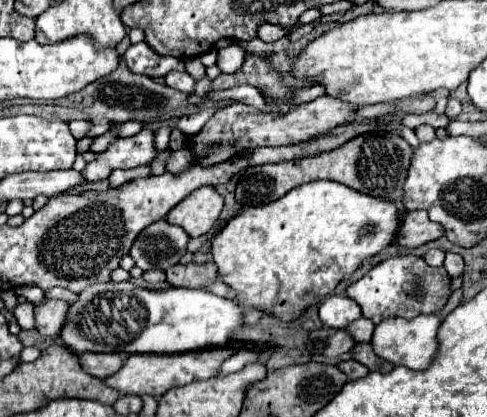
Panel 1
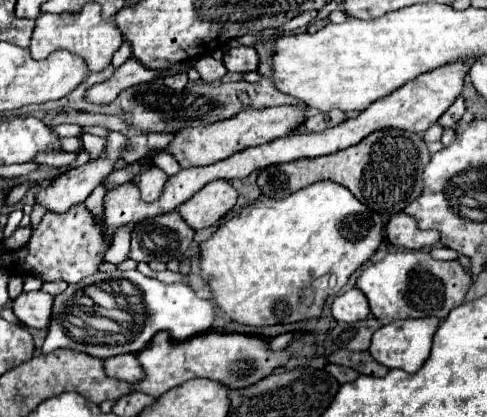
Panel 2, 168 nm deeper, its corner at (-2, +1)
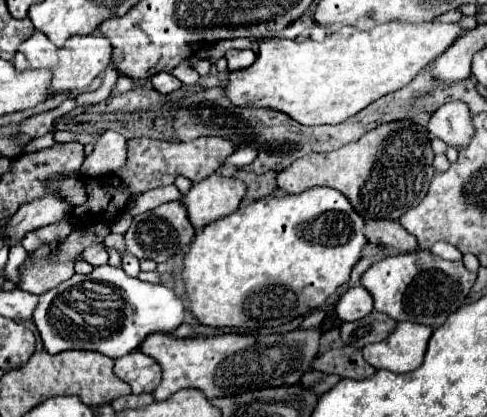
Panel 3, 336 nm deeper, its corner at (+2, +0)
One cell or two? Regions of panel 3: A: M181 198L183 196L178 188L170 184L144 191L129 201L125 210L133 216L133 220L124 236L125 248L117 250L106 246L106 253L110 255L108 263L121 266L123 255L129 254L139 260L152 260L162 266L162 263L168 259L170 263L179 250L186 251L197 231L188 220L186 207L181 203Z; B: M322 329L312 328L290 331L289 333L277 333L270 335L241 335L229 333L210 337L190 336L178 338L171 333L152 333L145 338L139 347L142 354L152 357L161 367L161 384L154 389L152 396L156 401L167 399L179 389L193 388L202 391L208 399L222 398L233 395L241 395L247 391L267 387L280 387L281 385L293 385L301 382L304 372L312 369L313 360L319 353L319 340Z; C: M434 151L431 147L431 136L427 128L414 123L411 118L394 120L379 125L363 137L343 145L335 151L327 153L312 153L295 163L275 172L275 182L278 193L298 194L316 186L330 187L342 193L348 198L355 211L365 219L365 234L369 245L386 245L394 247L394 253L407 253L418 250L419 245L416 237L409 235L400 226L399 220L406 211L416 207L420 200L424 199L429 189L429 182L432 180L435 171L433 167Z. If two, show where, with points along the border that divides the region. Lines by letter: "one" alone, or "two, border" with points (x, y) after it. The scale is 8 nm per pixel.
A: two, border (180, 201), (164, 202), (133, 217)
B: one
C: two, border (398, 220), (394, 218), (379, 218), (365, 221)

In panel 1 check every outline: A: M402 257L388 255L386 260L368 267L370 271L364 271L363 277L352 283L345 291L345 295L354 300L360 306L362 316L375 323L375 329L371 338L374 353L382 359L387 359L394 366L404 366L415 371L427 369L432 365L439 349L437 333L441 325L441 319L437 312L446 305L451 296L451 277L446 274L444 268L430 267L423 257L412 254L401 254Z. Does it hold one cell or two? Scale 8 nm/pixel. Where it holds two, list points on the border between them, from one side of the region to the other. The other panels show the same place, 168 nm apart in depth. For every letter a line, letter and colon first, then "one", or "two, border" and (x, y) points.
A: two, border (436, 314), (423, 313), (413, 317), (394, 316), (386, 318), (375, 325)

